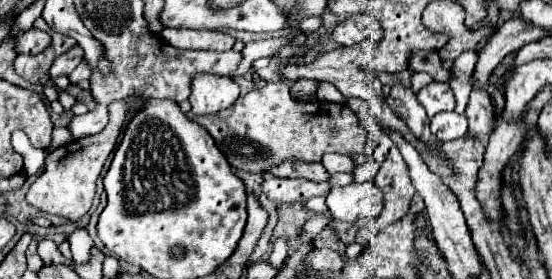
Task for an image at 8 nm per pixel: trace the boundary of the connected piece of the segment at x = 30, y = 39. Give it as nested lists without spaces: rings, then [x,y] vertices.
[[[31,28],[17,36],[17,52],[19,54],[37,54],[37,52],[43,52],[49,46],[49,42],[51,42],[51,38],[47,32]]]

